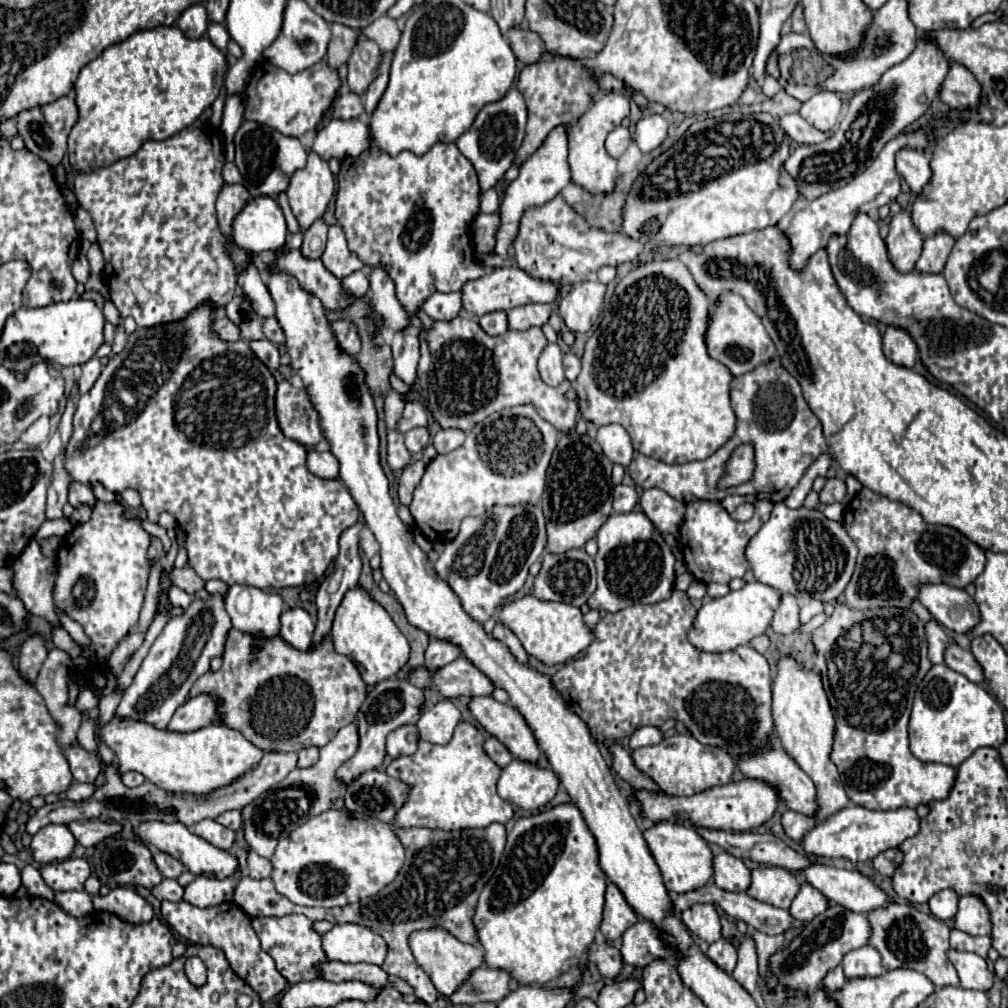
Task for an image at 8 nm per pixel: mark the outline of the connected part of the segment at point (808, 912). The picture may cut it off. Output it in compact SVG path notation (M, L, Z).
M804 884L790 906L790 914L800 922L810 922L818 914L826 912L826 908L828 908L828 900L824 900L824 894L816 892L812 884Z

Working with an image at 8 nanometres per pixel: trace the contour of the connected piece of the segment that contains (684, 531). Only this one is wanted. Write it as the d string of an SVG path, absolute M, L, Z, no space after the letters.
M690 502L686 504L686 518L680 528L680 548L684 554L684 562L688 570L694 574L696 580L710 584L720 582L728 584L732 578L742 578L746 570L750 568L744 548L748 546L748 540L760 530L764 520L772 514L772 508L756 508L752 520L748 522L736 522L718 502Z

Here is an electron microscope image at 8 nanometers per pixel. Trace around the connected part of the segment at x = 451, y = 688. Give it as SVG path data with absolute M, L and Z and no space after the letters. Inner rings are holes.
M460 656L460 660L454 660L446 664L436 674L430 674L426 668L412 670L408 674L408 682L412 682L418 688L434 688L446 698L454 696L492 696L494 684L482 674L474 664L470 664L466 658Z

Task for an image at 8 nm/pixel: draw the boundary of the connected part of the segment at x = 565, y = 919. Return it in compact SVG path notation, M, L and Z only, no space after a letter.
M574 802L518 818L514 828L508 832L500 866L480 894L474 916L478 938L484 946L484 962L490 968L508 970L518 984L554 982L570 964L584 958L592 946L602 920L606 884L608 876L602 872L598 862L596 838Z

